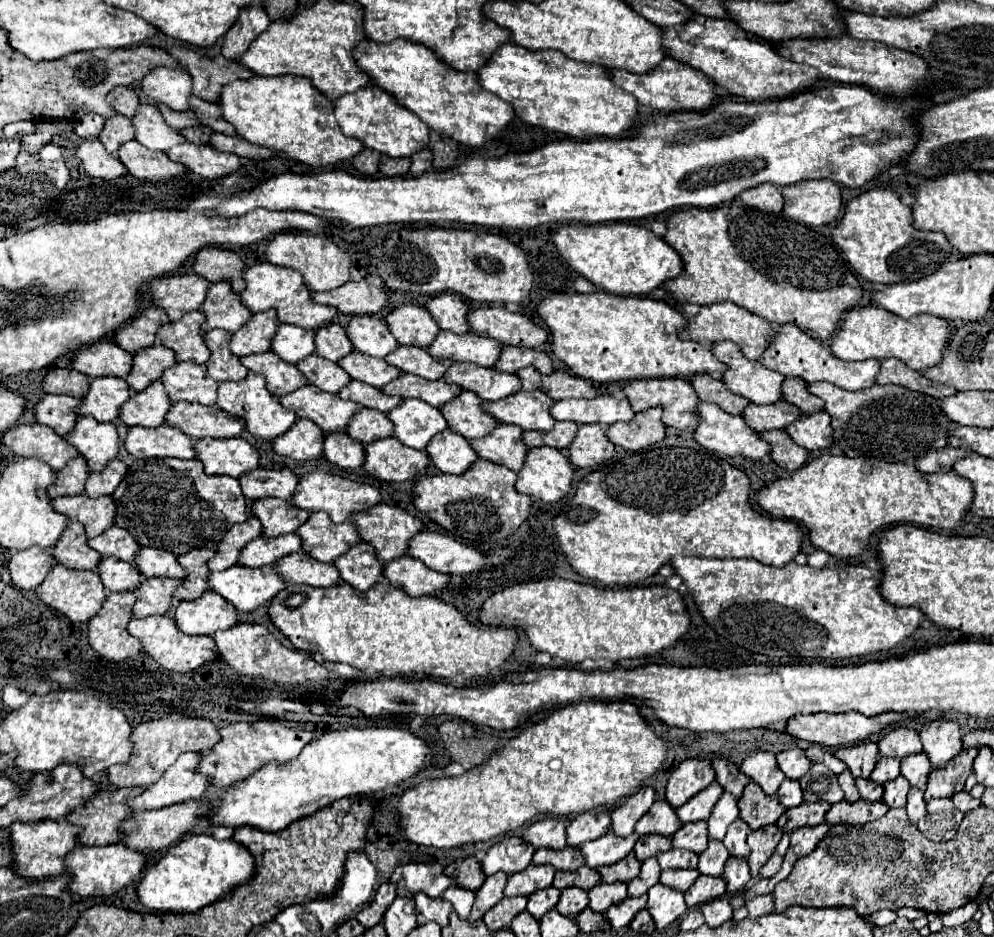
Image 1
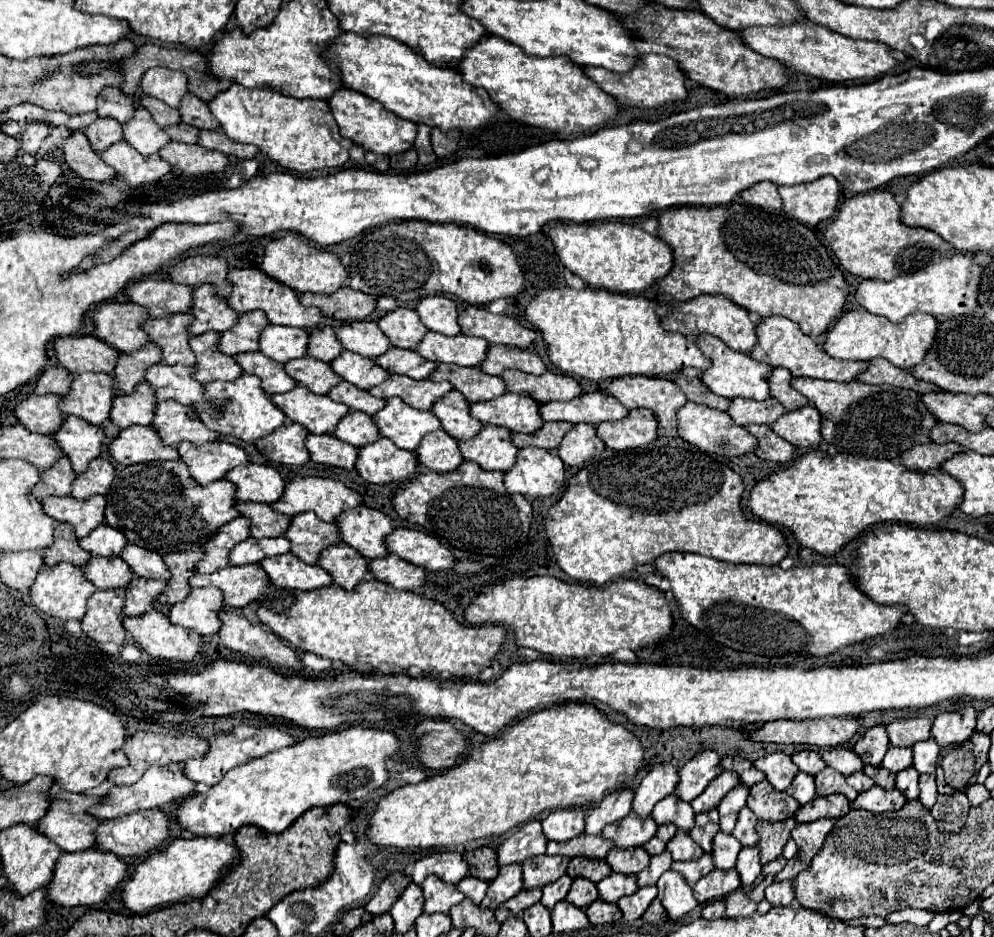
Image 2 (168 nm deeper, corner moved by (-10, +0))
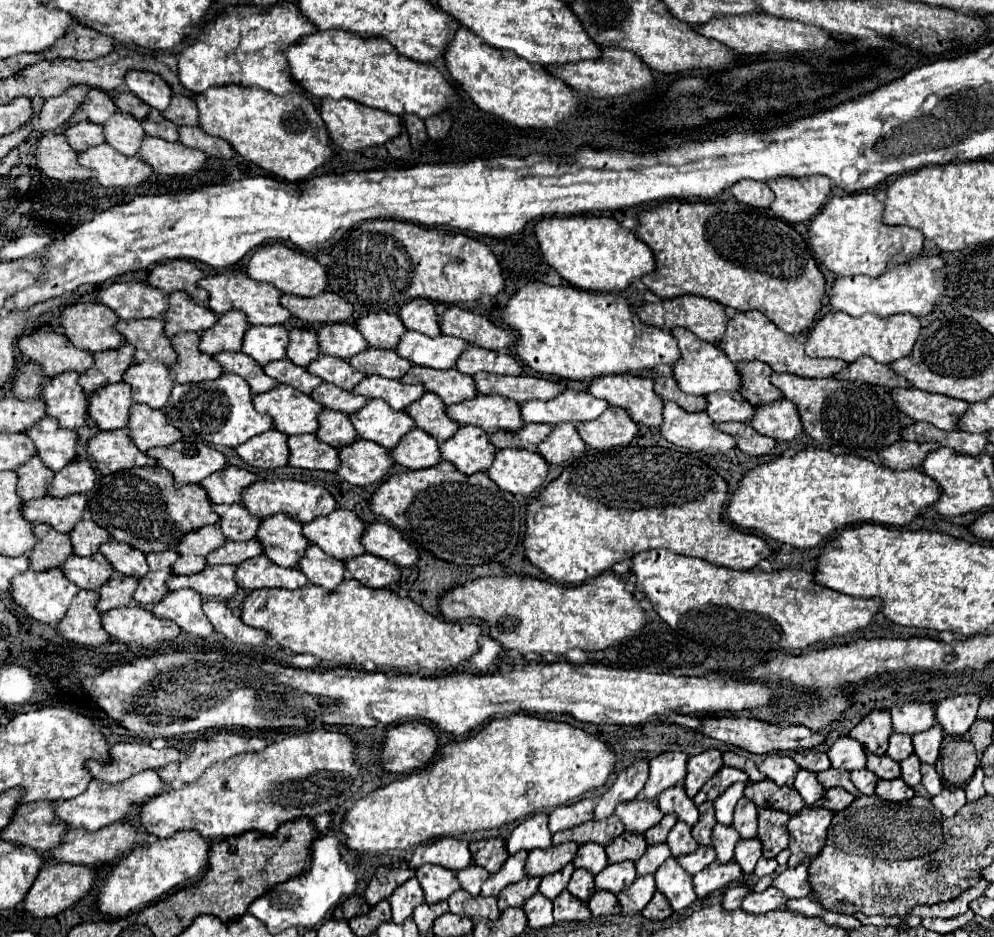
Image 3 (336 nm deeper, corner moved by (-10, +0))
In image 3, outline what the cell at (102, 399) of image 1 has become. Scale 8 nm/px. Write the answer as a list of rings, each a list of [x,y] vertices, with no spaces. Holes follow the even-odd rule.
[[[63,372],[41,384],[45,414],[53,416],[63,428],[81,428],[87,416],[87,396],[77,384],[77,372]]]

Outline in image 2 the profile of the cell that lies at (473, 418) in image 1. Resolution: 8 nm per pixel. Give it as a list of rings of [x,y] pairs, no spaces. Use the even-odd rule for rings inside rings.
[[[451,390],[447,396],[437,400],[431,412],[439,416],[447,434],[455,436],[457,440],[469,440],[477,436],[483,428],[483,424],[471,416],[469,408],[471,404],[465,400],[465,396],[457,390]]]

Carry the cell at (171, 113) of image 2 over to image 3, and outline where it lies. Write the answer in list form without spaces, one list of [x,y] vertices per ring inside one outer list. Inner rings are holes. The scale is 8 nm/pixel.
[[[119,92],[113,98],[113,102],[115,102],[115,106],[117,106],[119,112],[131,114],[137,120],[145,120],[145,116],[149,114],[149,106],[147,104],[141,104],[141,100],[137,100],[137,96],[133,96],[131,92]]]

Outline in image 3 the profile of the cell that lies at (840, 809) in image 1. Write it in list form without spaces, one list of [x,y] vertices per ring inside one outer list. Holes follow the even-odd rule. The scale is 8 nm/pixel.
[[[893,778],[893,780],[879,780],[877,782],[877,790],[875,794],[883,800],[893,800],[893,802],[903,802],[913,798],[913,788],[909,788],[901,778]]]

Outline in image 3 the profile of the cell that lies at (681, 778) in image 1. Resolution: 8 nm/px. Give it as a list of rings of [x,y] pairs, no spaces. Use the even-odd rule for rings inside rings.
[[[711,748],[707,752],[701,752],[687,762],[687,778],[685,778],[685,792],[689,798],[693,798],[701,786],[723,766],[721,752]]]

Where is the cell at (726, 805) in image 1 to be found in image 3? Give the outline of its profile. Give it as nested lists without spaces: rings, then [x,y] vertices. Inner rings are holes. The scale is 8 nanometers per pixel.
[[[737,782],[737,784],[729,786],[727,792],[723,792],[715,800],[715,818],[717,818],[717,822],[721,822],[725,826],[729,826],[733,822],[733,810],[735,810],[735,804],[739,802],[739,798],[743,796],[743,788],[745,788],[745,784]]]

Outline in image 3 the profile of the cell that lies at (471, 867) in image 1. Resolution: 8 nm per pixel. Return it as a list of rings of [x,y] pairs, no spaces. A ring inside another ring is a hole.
[[[489,838],[489,840],[477,840],[471,842],[471,854],[473,862],[483,866],[487,872],[497,872],[503,864],[503,860],[509,856],[505,842],[501,838]]]

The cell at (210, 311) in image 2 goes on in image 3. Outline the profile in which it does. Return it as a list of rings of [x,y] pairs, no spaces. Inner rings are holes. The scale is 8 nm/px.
[[[173,292],[169,294],[169,308],[165,312],[165,336],[175,336],[175,332],[203,332],[205,328],[211,328],[217,322],[217,314],[213,314],[209,308],[195,304],[189,300],[185,292]]]

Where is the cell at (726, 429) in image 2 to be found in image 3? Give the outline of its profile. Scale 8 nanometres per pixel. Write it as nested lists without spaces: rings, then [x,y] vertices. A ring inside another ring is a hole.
[[[671,402],[663,406],[663,424],[659,430],[667,442],[683,446],[691,452],[721,454],[735,448],[733,438],[723,432],[717,432],[705,412],[689,414]]]

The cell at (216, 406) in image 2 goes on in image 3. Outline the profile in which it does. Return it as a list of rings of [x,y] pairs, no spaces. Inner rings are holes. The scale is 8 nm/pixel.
[[[221,374],[217,380],[195,382],[195,384],[175,384],[167,404],[161,408],[169,422],[183,434],[183,440],[197,440],[203,444],[237,448],[249,438],[273,428],[269,416],[259,414],[251,404],[251,392],[241,376]]]

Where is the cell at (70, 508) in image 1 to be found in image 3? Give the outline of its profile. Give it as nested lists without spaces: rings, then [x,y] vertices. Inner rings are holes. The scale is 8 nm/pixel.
[[[71,494],[65,498],[43,496],[39,500],[29,500],[21,504],[21,514],[31,524],[43,522],[55,528],[57,532],[69,532],[73,524],[83,516],[87,508],[87,498],[83,494]]]

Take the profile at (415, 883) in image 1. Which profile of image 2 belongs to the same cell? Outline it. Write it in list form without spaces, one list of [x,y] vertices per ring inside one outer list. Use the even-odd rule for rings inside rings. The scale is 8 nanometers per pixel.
[[[437,852],[437,854],[425,856],[425,858],[421,858],[413,864],[411,880],[415,884],[423,884],[423,880],[429,874],[433,874],[447,884],[457,884],[459,880],[463,880],[467,876],[467,872],[469,872],[469,868],[467,868],[465,860],[461,858],[461,854],[457,854],[457,852]]]

